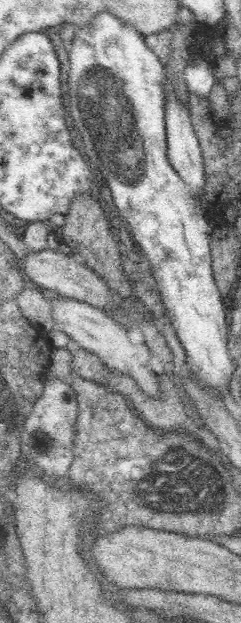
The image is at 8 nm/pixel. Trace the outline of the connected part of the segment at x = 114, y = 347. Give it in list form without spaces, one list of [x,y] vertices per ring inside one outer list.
[[[67,297],[49,301],[53,322],[60,326],[65,334],[76,340],[85,350],[96,354],[112,372],[133,378],[146,396],[153,399],[161,398],[160,379],[149,367],[149,349],[145,344],[133,344],[127,335],[127,327],[109,317],[103,309],[89,305],[87,301]]]

